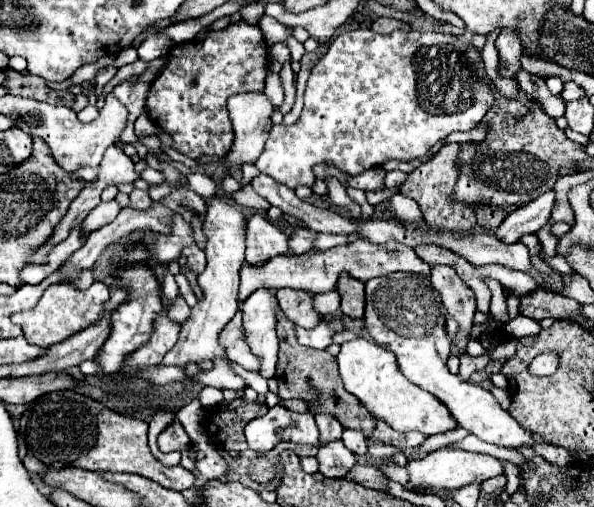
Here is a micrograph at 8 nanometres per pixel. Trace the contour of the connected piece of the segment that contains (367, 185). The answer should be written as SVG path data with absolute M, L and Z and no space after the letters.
M374 168L374 170L366 170L366 174L350 176L348 184L364 192L376 192L376 190L384 190L384 176L386 172L382 168Z

